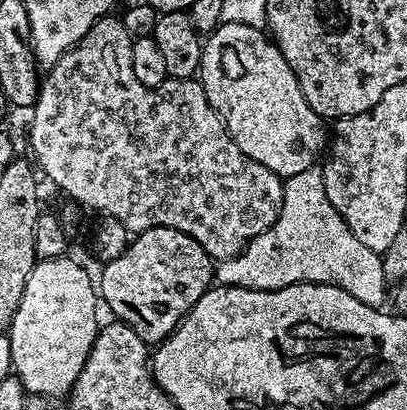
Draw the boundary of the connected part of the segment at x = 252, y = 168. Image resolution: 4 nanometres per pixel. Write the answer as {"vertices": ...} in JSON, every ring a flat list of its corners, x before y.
{"vertices":[[108,16,97,20,97,24,93,24,93,28,89,28,89,32,85,32,82,40,69,52,65,52,65,56,61,56,61,60,57,60,55,66,50,67,48,74,51,75,48,78,46,75,42,79,39,95,30,111,30,114,32,113,31,150,35,153,34,165,41,171,44,179,47,177,57,189,64,190,72,203,83,208,88,206,89,209,96,210,96,215,107,215,117,219,129,232,148,230,154,226,173,228,185,232,193,240,197,240,197,244,201,244,201,248,205,248,205,252,212,260,237,256,257,236,261,236,261,232,268,230,277,220,283,207,284,179,280,178,278,174,274,174,269,168,265,168,265,164,257,164,257,160,243,157,241,148,237,148,237,144,231,139,231,133,225,128,221,116,208,104,207,98,202,92,189,95,187,107,182,110,177,103,162,98,158,89,141,84,141,80,137,80,137,76,133,76,132,41,131,33,123,27,122,21,118,17]]}

